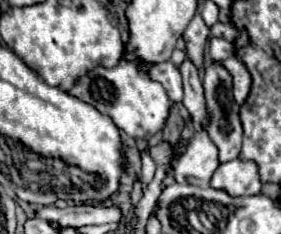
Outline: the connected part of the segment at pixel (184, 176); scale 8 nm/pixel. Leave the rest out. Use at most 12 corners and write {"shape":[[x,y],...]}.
{"shape":[[199,129],[173,163],[175,181],[209,187],[221,161]]}

